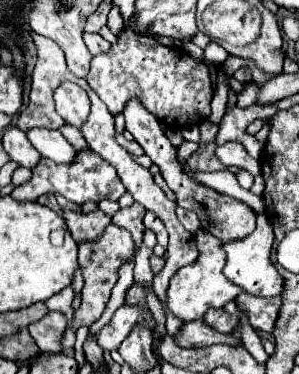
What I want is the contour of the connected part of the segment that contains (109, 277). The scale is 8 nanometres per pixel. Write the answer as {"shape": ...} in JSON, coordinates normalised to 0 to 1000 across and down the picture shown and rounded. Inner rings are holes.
{"shape":[[[365,599],[331,642],[264,658],[264,706],[278,717],[278,743],[284,743],[284,765],[278,765],[278,781],[271,781],[278,802],[271,802],[271,824],[251,829],[251,840],[244,840],[237,872],[204,898],[204,930],[211,936],[237,936],[244,930],[251,888],[258,888],[264,872],[304,872],[318,856],[338,850],[338,840],[344,840],[344,829],[358,818],[371,770],[391,754],[391,722],[398,722],[398,711],[411,701],[425,701],[438,690],[445,663],[452,663],[452,647],[445,647],[438,626],[425,615],[385,604],[385,599]]]}

